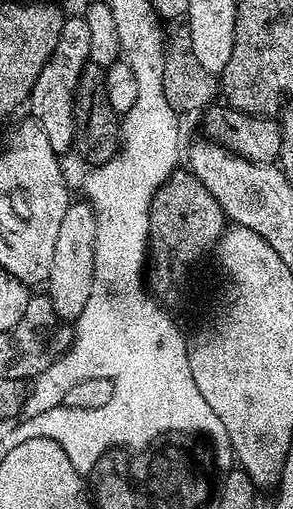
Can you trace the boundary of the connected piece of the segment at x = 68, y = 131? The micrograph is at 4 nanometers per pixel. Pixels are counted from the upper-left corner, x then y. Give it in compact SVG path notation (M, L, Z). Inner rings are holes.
M67 17L64 28L60 32L60 40L56 44L56 52L48 56L48 64L44 64L44 72L36 76L36 84L32 84L32 92L28 99L29 117L38 123L39 128L48 136L48 144L59 156L71 153L74 145L74 93L82 69L90 61L88 47L91 34L85 17Z

